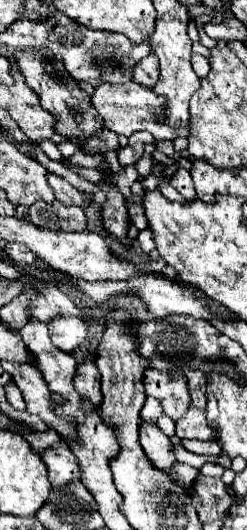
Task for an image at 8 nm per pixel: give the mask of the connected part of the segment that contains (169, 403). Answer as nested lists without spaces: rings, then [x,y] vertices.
[[[156,369],[144,371],[144,391],[150,397],[156,397],[164,413],[172,417],[174,421],[186,413],[190,407],[190,395],[188,395],[188,381],[186,377],[166,377],[166,373],[156,373]]]

